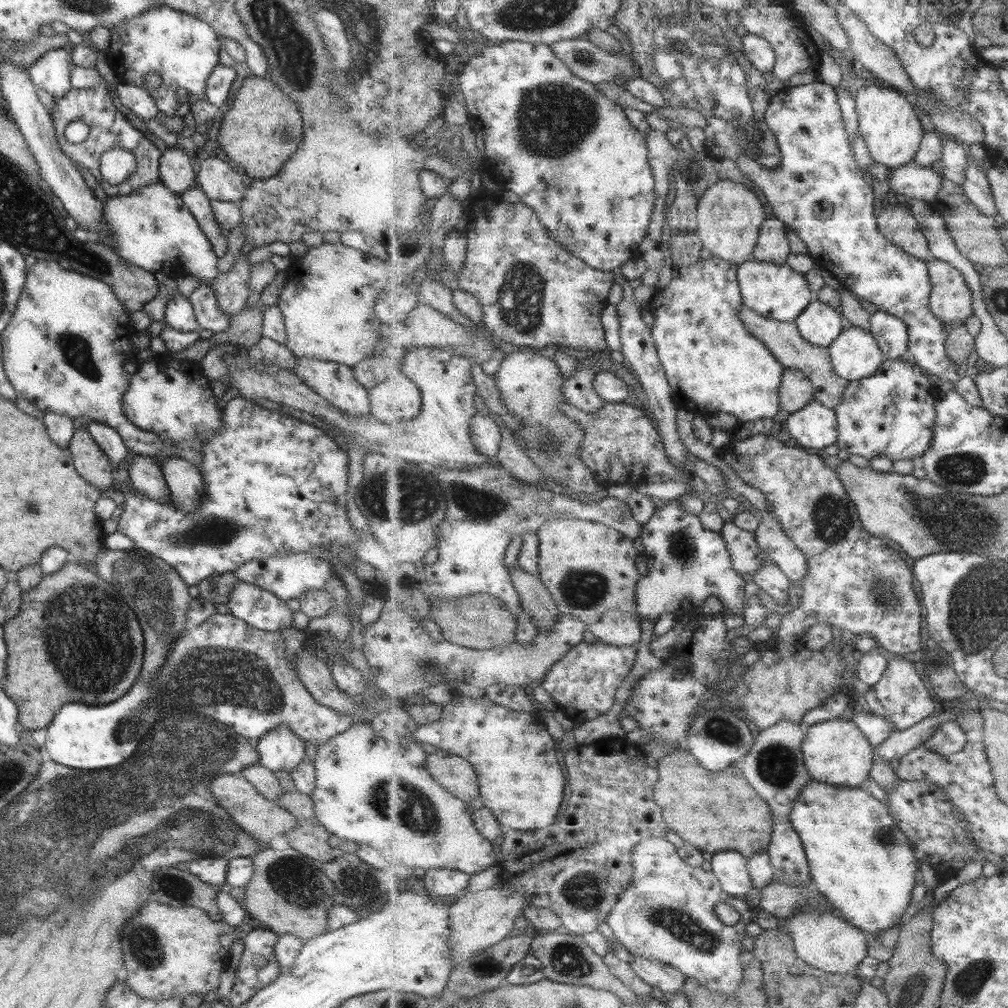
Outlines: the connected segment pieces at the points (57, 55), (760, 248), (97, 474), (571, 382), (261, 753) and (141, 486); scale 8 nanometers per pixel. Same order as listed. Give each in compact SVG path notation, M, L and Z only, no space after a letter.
M66 49L44 52L26 69L36 88L45 90L54 100L71 89L70 74L74 64L70 53Z
M771 216L763 222L760 229L758 244L753 252L754 258L780 265L787 263L792 253L785 232L786 224Z
M80 427L74 430L66 449L70 452L77 474L92 487L102 491L112 483L111 471L114 468L95 443L85 428Z
M576 355L576 373L563 383L562 393L567 403L588 413L598 413L607 401L595 390L594 382L597 369L589 361Z
M279 726L270 730L256 742L253 742L258 756L258 764L274 773L277 770L291 772L302 760L305 752L304 743L285 726Z
M130 455L125 462L123 473L129 477L133 491L159 501L160 504L169 499L169 490L160 467L151 457Z

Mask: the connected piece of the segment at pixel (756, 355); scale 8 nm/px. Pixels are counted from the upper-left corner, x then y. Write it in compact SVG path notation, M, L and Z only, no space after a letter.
M713 255L686 267L674 266L671 282L653 294L652 335L672 388L674 403L680 411L685 408L696 415L723 411L747 422L773 418L782 410L780 388L787 367L739 319L744 305L739 265Z

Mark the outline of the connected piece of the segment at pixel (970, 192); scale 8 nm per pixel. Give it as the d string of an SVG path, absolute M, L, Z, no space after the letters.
M971 160L965 174L965 183L962 187L970 202L985 216L997 215L998 208L986 174L986 164Z

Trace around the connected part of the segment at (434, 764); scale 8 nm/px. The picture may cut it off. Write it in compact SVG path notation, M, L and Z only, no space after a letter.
M430 750L428 755L430 773L449 793L465 802L481 797L475 767L462 756L446 750Z

